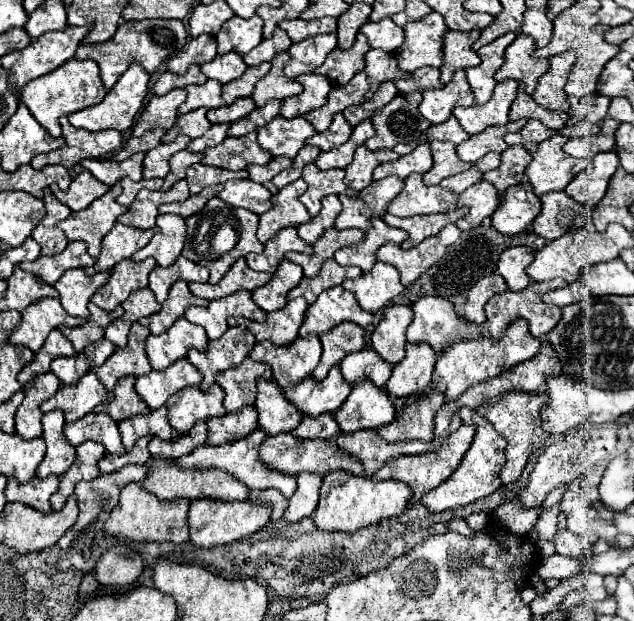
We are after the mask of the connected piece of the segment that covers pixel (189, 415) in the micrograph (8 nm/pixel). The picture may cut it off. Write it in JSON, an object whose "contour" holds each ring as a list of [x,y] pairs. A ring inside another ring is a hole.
{"contour":[[[214,384],[210,390],[202,392],[198,386],[188,386],[178,390],[168,398],[168,422],[180,434],[188,432],[194,422],[208,420],[212,416],[224,416],[224,390]]]}

